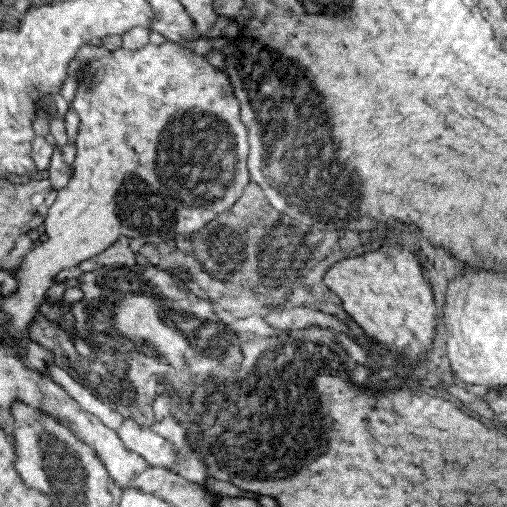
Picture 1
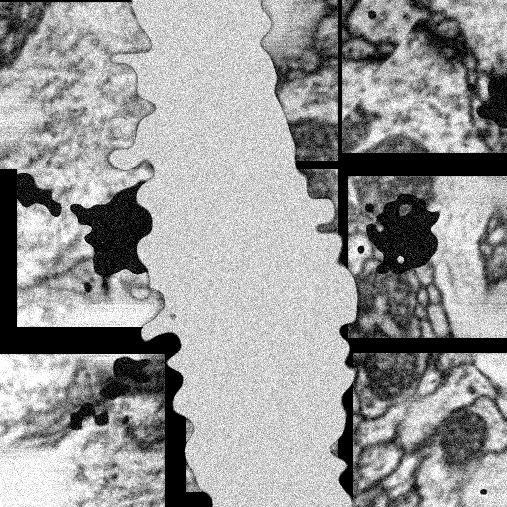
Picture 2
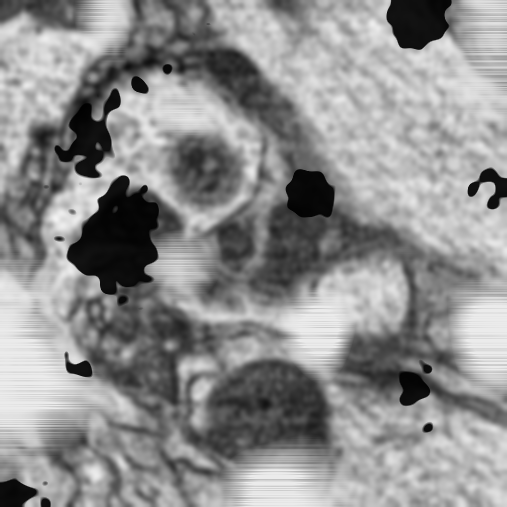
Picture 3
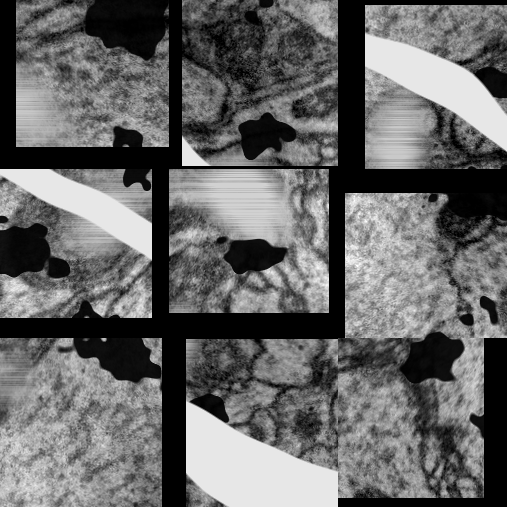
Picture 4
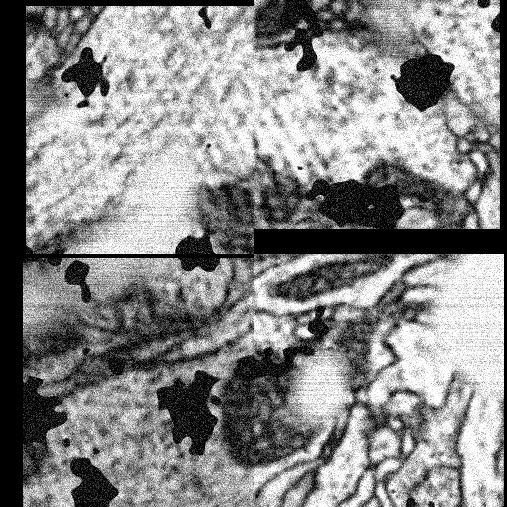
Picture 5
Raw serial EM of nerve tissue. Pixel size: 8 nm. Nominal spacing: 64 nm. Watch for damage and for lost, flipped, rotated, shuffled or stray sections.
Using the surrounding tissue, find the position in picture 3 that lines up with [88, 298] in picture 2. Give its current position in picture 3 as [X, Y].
[434, 308]

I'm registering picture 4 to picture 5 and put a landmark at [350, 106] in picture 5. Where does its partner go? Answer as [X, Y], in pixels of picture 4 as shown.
[347, 439]

